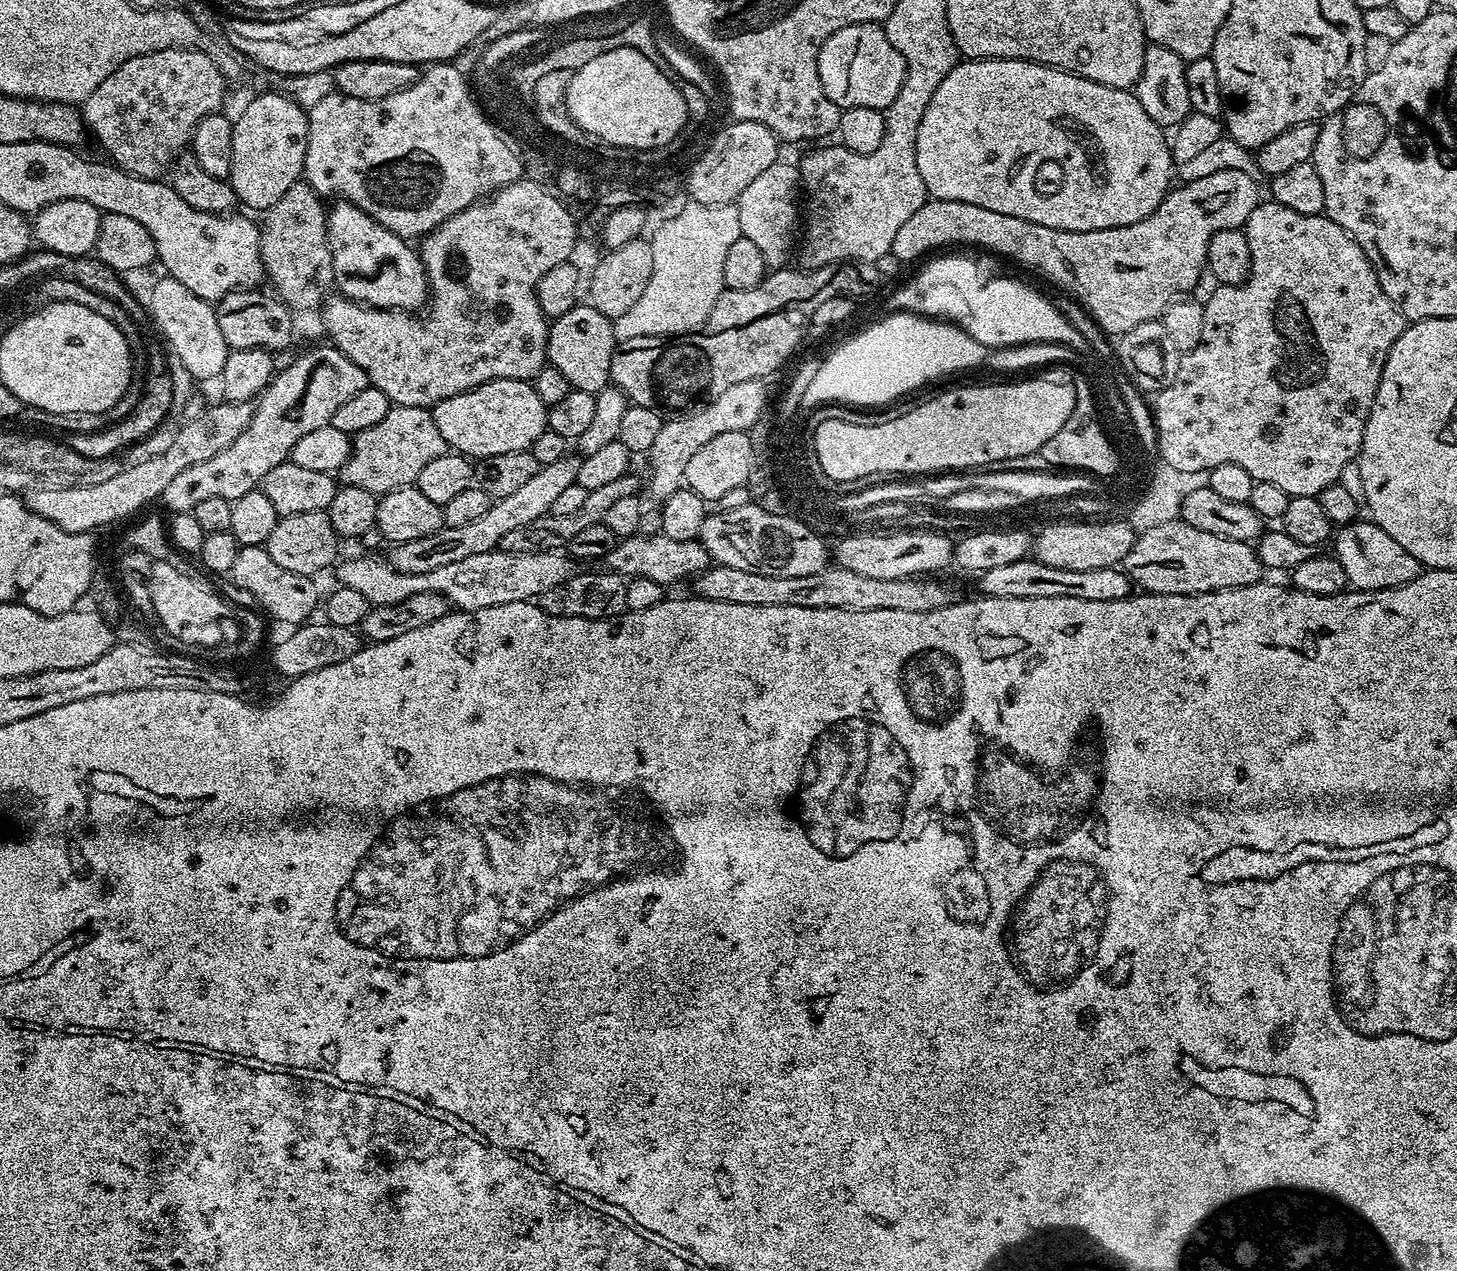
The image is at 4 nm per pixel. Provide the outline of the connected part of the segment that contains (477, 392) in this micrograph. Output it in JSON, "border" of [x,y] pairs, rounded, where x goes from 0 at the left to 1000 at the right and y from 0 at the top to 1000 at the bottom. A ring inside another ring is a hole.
{"border":[[[337,299],[325,307],[312,310],[312,313],[301,316],[295,323],[303,345],[306,345],[308,353],[322,360],[350,357],[350,354],[363,355],[369,341],[375,339],[376,335],[376,322],[362,299]]]}

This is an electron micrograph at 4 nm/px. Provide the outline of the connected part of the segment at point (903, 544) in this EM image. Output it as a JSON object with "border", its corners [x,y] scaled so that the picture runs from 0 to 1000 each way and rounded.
{"border":[[[620,415],[616,419],[588,419],[585,422],[579,422],[572,428],[572,441],[581,448],[586,448],[586,452],[592,452],[594,455],[622,455],[632,452],[645,452],[650,444],[655,441],[655,425],[653,421],[639,415]]]}

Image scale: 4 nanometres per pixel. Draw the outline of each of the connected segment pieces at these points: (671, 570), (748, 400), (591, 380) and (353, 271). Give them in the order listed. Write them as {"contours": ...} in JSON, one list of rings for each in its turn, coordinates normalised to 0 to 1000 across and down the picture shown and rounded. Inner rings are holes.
{"contours":[[[[437,420],[423,424],[422,430],[413,439],[414,446],[429,455],[440,453],[446,455],[446,458],[461,461],[466,456],[472,457],[480,453],[487,445],[486,434],[481,430],[480,424],[465,426],[465,423],[457,423],[454,420],[442,421]]],[[[524,299],[504,301],[500,302],[498,307],[493,310],[493,313],[485,315],[480,323],[474,326],[464,326],[456,330],[454,338],[452,338],[452,345],[449,347],[449,351],[446,351],[446,354],[443,356],[445,362],[443,387],[445,384],[445,389],[450,393],[450,395],[460,392],[460,389],[470,383],[471,363],[474,363],[474,360],[480,352],[485,351],[485,348],[488,348],[492,341],[498,341],[500,338],[513,340],[518,334],[516,330],[516,312],[528,310],[528,306],[524,304],[526,304]]],[[[403,238],[396,238],[395,242],[388,244],[388,247],[381,249],[377,254],[375,286],[386,293],[395,308],[410,310],[419,302],[419,285],[424,273],[420,256],[421,253],[416,247],[410,247],[410,244],[408,244]]],[[[231,157],[231,161],[224,164],[224,187],[228,201],[229,209],[229,223],[233,232],[243,236],[245,239],[252,239],[254,242],[270,242],[272,245],[283,245],[292,242],[294,235],[294,217],[291,215],[291,208],[288,205],[288,199],[277,186],[265,181],[257,172],[239,157]]]]}

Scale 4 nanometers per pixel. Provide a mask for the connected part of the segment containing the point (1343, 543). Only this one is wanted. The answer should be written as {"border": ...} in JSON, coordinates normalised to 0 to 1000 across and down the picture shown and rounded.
{"border":[[[931,408],[927,412],[921,412],[916,416],[916,437],[921,442],[921,448],[924,448],[926,460],[932,466],[943,464],[954,464],[957,461],[965,461],[965,458],[970,458],[976,449],[976,445],[970,436],[962,433],[960,426],[957,426],[949,414],[942,411],[939,408]]]}

